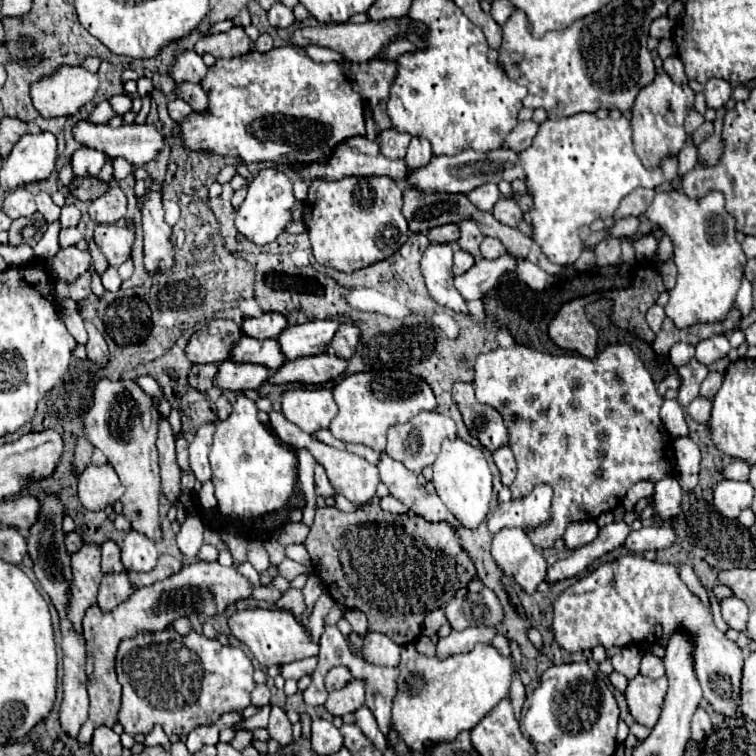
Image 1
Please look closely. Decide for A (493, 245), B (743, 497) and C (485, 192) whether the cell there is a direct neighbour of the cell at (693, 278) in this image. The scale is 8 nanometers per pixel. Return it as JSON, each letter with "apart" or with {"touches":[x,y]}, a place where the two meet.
{"A":"apart","B":"apart","C":"apart"}

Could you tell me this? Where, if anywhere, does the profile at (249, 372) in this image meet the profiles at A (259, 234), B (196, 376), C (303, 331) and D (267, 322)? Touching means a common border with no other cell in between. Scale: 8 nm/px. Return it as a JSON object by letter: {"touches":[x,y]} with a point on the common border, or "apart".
{"A":"apart","B":{"touches":[215,375]},"C":"apart","D":"apart"}

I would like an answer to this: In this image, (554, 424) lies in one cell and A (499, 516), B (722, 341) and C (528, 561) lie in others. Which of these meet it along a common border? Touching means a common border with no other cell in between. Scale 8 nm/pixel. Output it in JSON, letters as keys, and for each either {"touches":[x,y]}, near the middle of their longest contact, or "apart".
{"A":{"touches":[550,506]},"B":"apart","C":{"touches":[533,543]}}

